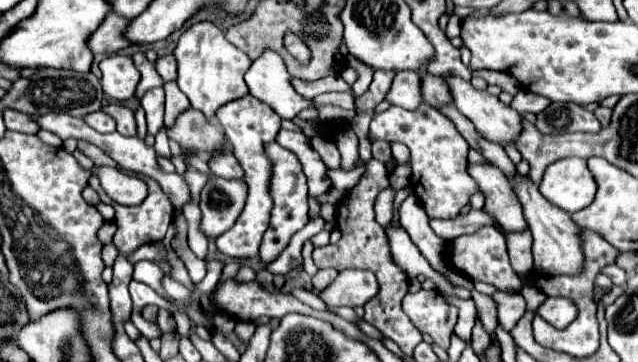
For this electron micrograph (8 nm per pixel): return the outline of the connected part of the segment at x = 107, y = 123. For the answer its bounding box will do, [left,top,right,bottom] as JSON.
[85,111,115,133]

